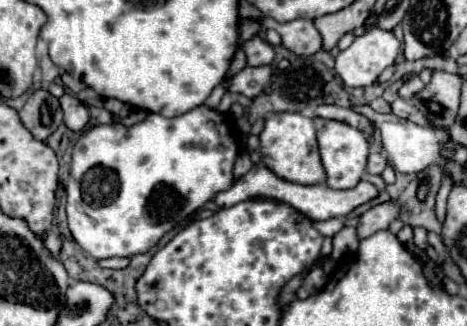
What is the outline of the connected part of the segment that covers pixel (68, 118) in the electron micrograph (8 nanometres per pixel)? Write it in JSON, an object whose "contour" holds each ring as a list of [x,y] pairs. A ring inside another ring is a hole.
{"contour":[[[63,94],[61,96],[61,108],[65,112],[65,124],[75,130],[75,132],[81,132],[87,122],[89,122],[89,110],[85,104],[81,104],[75,96],[71,94]]]}

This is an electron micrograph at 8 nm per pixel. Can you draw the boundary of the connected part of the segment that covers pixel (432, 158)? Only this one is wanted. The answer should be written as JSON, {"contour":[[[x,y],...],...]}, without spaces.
{"contour":[[[359,106],[359,112],[363,116],[367,116],[371,122],[377,124],[377,128],[381,130],[381,140],[383,140],[383,148],[387,150],[389,162],[397,172],[423,172],[425,168],[437,164],[437,166],[445,166],[445,158],[441,158],[441,144],[439,138],[435,136],[435,130],[431,126],[419,126],[415,122],[397,118],[395,114],[379,114],[369,110],[369,106]]]}

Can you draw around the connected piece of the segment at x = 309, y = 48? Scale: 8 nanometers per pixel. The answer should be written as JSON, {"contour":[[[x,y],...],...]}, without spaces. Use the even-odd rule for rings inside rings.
{"contour":[[[271,18],[261,20],[263,28],[273,28],[281,36],[281,46],[299,56],[311,56],[321,50],[321,34],[313,26],[313,20],[291,20],[291,22],[275,22]]]}

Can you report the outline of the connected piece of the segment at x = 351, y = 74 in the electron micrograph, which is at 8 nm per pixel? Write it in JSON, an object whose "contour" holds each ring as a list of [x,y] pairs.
{"contour":[[[369,28],[361,36],[353,40],[353,44],[347,50],[341,50],[337,60],[335,60],[335,72],[343,80],[347,88],[365,88],[377,82],[379,74],[391,66],[399,54],[399,40],[391,30],[381,30],[381,28]]]}

